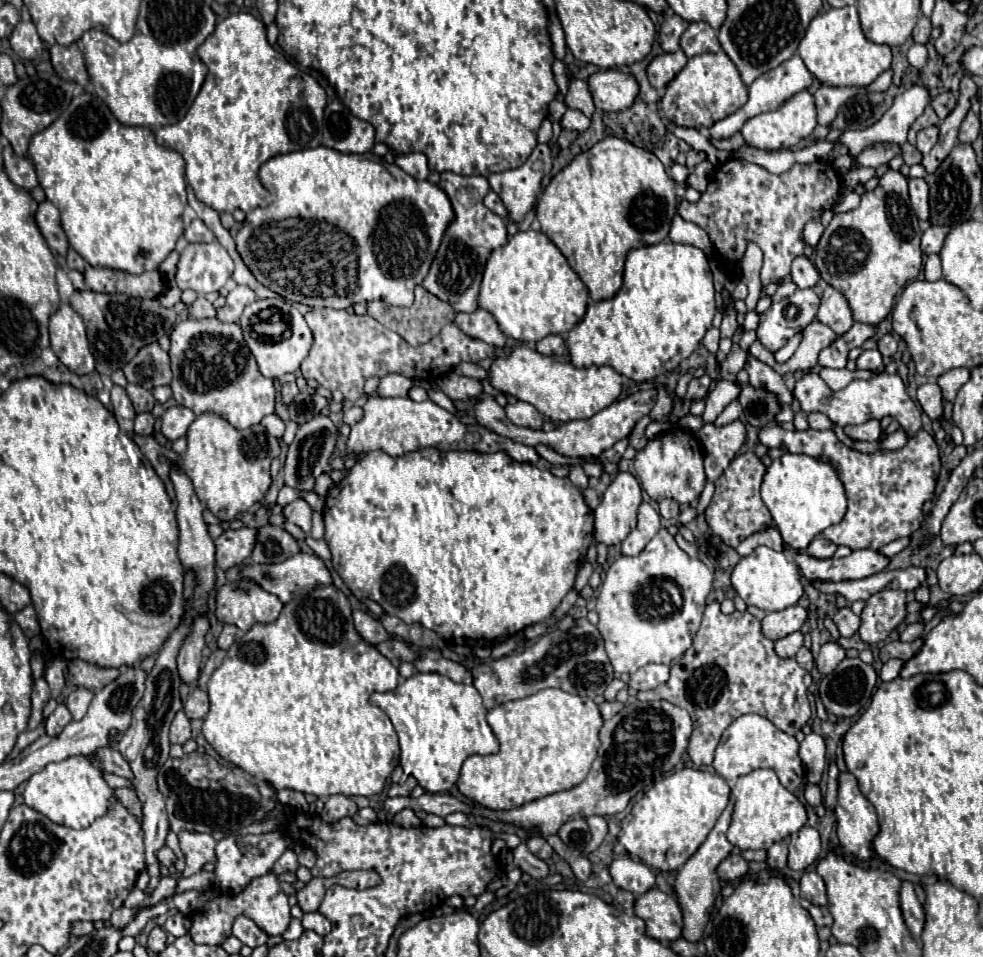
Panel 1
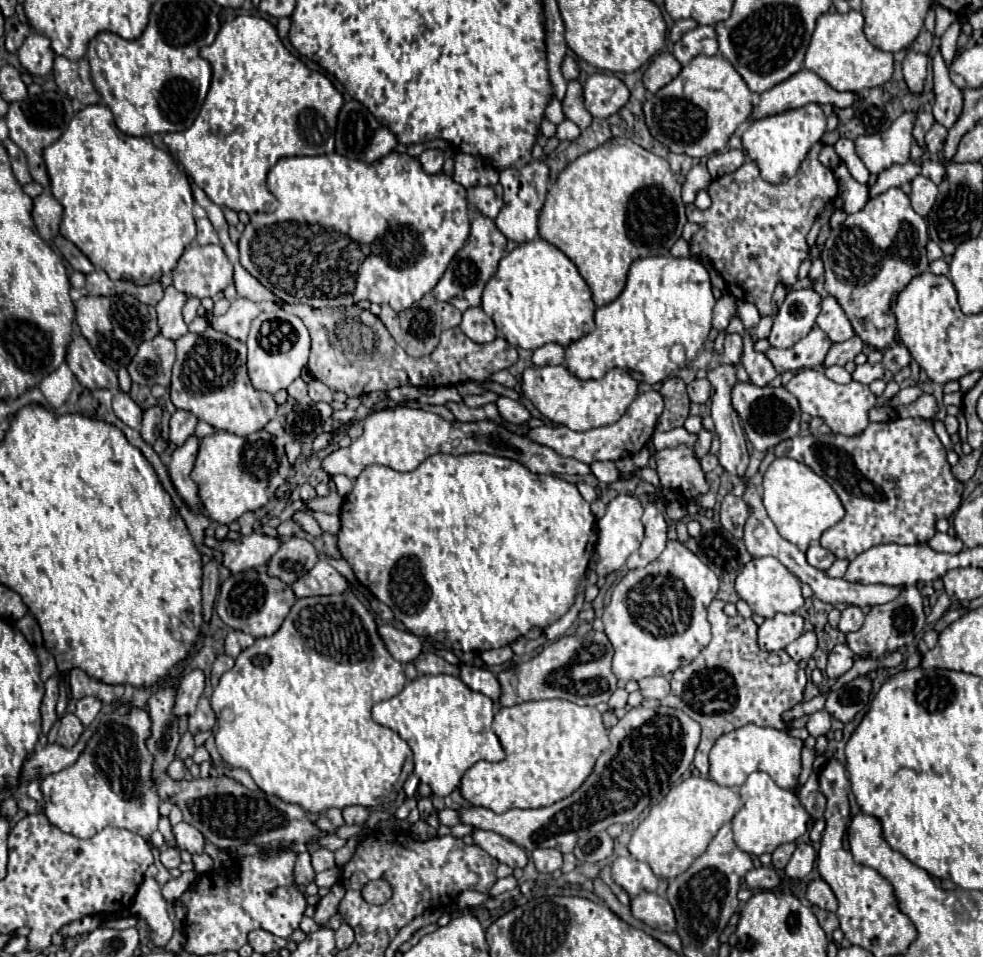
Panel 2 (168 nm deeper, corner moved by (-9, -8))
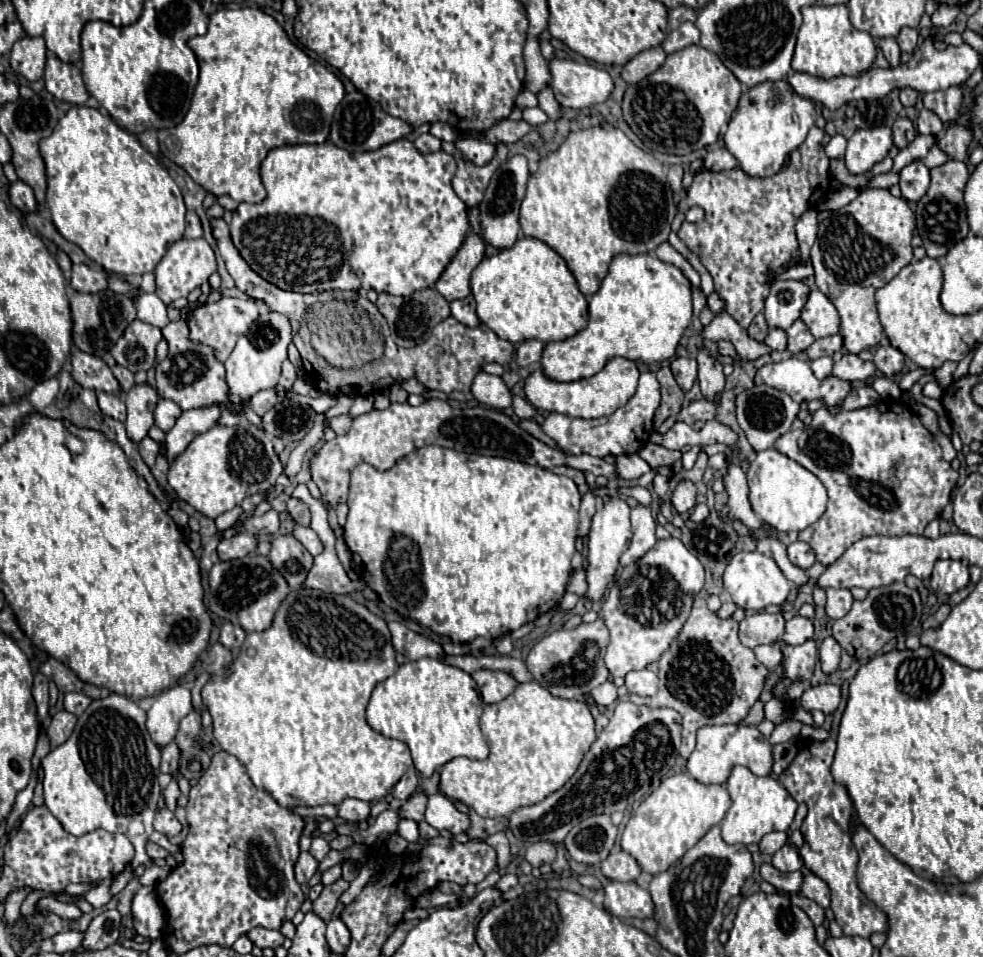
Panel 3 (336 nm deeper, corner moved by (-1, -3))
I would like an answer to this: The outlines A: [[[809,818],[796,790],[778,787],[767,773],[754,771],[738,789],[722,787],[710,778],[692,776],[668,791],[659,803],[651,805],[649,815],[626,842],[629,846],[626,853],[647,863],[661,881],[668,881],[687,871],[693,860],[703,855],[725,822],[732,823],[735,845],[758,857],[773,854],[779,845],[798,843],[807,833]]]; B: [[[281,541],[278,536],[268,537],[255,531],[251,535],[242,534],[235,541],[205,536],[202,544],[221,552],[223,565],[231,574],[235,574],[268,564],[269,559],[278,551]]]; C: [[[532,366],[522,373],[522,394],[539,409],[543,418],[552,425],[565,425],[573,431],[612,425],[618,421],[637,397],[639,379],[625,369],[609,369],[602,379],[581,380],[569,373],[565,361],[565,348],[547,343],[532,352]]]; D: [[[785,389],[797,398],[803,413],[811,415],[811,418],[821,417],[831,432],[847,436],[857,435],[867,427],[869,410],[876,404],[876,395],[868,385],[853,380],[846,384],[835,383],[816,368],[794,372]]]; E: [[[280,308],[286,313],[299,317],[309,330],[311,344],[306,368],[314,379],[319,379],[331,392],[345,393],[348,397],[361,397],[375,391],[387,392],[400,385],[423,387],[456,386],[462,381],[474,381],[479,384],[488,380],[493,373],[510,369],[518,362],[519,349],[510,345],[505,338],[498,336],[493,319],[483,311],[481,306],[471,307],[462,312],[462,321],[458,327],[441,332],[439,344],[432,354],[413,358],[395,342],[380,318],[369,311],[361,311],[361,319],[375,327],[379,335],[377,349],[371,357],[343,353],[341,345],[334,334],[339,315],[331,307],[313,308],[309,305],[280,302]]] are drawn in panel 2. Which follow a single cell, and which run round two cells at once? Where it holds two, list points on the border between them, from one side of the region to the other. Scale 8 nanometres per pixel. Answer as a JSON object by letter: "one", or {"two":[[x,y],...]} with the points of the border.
{"A":{"two":[[737,789],[741,799],[741,806],[731,821]]},"B":"one","C":{"two":[[563,364],[547,365],[532,366]]},"D":"one","E":{"two":[[458,327],[476,342],[489,342],[498,336]]}}

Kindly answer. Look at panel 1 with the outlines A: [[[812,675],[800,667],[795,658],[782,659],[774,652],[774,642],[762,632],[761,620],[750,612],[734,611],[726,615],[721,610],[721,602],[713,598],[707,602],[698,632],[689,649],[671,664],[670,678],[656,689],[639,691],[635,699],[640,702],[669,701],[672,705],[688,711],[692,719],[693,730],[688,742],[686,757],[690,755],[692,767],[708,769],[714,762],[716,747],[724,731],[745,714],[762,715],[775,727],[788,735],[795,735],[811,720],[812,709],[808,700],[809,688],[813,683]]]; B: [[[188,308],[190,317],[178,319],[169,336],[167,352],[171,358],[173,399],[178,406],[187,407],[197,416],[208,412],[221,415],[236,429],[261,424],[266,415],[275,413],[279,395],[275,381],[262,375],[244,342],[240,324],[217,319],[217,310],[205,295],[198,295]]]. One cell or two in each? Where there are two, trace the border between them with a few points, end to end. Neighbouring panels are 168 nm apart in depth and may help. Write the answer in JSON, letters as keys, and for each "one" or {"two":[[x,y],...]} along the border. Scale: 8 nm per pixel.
{"A":"one","B":{"two":[[189,317],[197,319],[216,318]]}}

